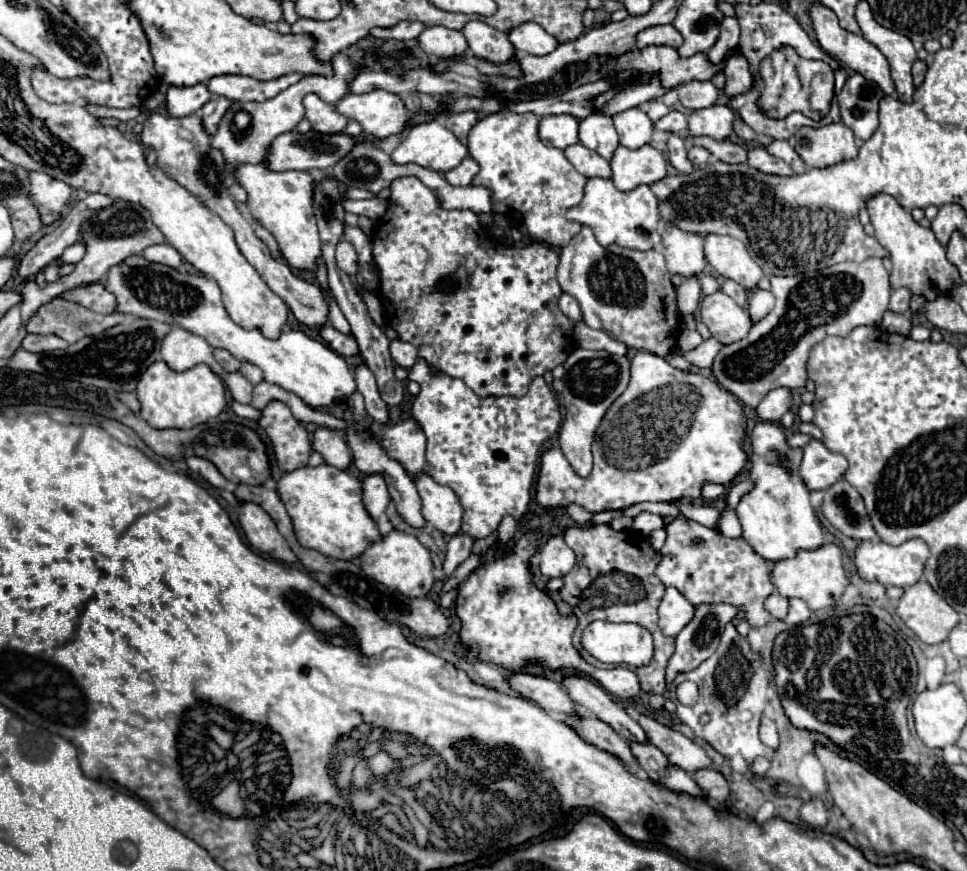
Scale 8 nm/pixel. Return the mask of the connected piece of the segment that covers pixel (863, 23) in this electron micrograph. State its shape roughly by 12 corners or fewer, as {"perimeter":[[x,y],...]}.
{"perimeter":[[866,1],[856,7],[862,37],[888,59],[898,99],[914,101],[912,41],[878,25]]}

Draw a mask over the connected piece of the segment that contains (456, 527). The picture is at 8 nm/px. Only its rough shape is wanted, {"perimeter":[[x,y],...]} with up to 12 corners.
{"perimeter":[[426,473],[416,489],[424,519],[446,535],[460,533],[464,509],[450,487]]}

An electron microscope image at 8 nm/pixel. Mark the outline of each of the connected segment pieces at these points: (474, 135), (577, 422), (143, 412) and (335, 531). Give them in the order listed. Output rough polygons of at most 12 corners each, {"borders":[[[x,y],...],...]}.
{"borders":[[[498,111],[468,135],[494,213],[564,247],[586,177],[538,139]],[[576,347],[564,363],[560,449],[592,471],[594,431],[630,361]],[[204,363],[142,373],[140,417],[154,429],[192,429],[226,407]],[[332,465],[276,489],[298,543],[352,559],[380,539],[360,481]]]}

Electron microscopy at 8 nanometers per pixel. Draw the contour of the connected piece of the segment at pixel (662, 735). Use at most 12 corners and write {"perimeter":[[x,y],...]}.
{"perimeter":[[648,715],[638,723],[648,739],[688,773],[710,767],[704,749]]}

